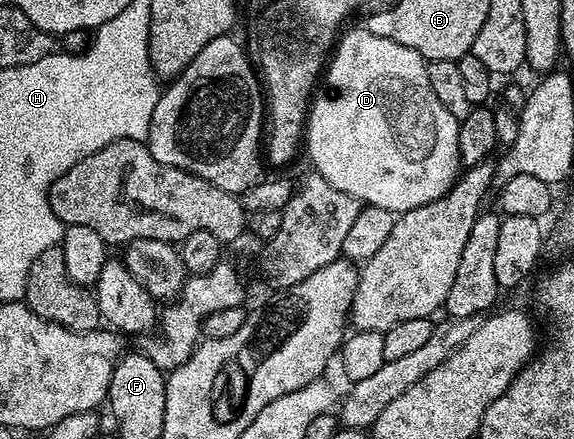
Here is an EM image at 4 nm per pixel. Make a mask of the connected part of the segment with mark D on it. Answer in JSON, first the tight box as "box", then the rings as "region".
{"box":[306,27,462,215],"region":[[[367,27],[352,29],[348,34],[346,33],[337,40],[334,52],[326,66],[326,72],[323,74],[324,93],[317,92],[315,94],[308,110],[306,153],[308,149],[308,157],[312,160],[311,168],[319,172],[330,187],[353,196],[354,199],[363,202],[364,205],[386,207],[397,215],[410,211],[414,207],[422,207],[426,203],[434,203],[434,199],[446,195],[448,188],[458,180],[458,174],[462,169],[460,148],[458,147],[459,121],[454,115],[450,115],[450,111],[446,111],[446,107],[442,107],[438,103],[438,95],[434,95],[434,87],[430,87],[428,66],[424,57],[418,55],[418,51],[410,51],[410,47],[402,47],[402,43],[394,43],[394,39],[382,39],[382,35],[374,35]]]}

